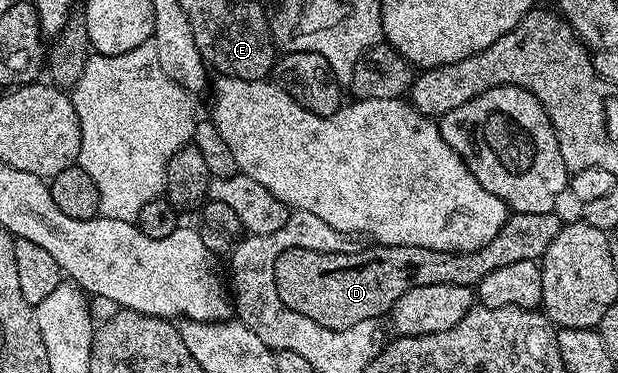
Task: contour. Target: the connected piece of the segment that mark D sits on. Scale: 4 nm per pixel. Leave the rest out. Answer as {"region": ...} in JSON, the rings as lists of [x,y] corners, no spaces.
{"region":[[[528,212],[520,214],[511,213],[506,219],[504,228],[500,228],[500,232],[492,240],[488,240],[488,244],[484,244],[479,250],[467,250],[465,252],[455,252],[452,250],[433,250],[432,248],[416,248],[415,246],[383,246],[381,244],[370,244],[367,250],[356,248],[352,252],[345,254],[344,252],[320,252],[319,250],[309,250],[308,248],[288,248],[288,252],[280,252],[280,260],[276,260],[276,268],[274,269],[274,279],[276,280],[276,288],[274,293],[280,296],[280,300],[288,308],[292,308],[292,312],[300,312],[300,316],[308,316],[308,320],[312,320],[317,326],[322,326],[325,330],[353,330],[355,328],[365,327],[373,318],[389,315],[394,309],[396,300],[400,300],[400,296],[404,296],[404,292],[408,292],[412,288],[420,288],[424,284],[464,284],[465,286],[477,287],[480,280],[484,280],[484,276],[488,276],[488,272],[496,272],[496,268],[504,268],[504,264],[517,264],[519,260],[532,260],[538,262],[542,253],[548,248],[548,244],[552,244],[552,240],[556,240],[558,233],[562,231],[564,218],[558,215],[558,212]]]}

